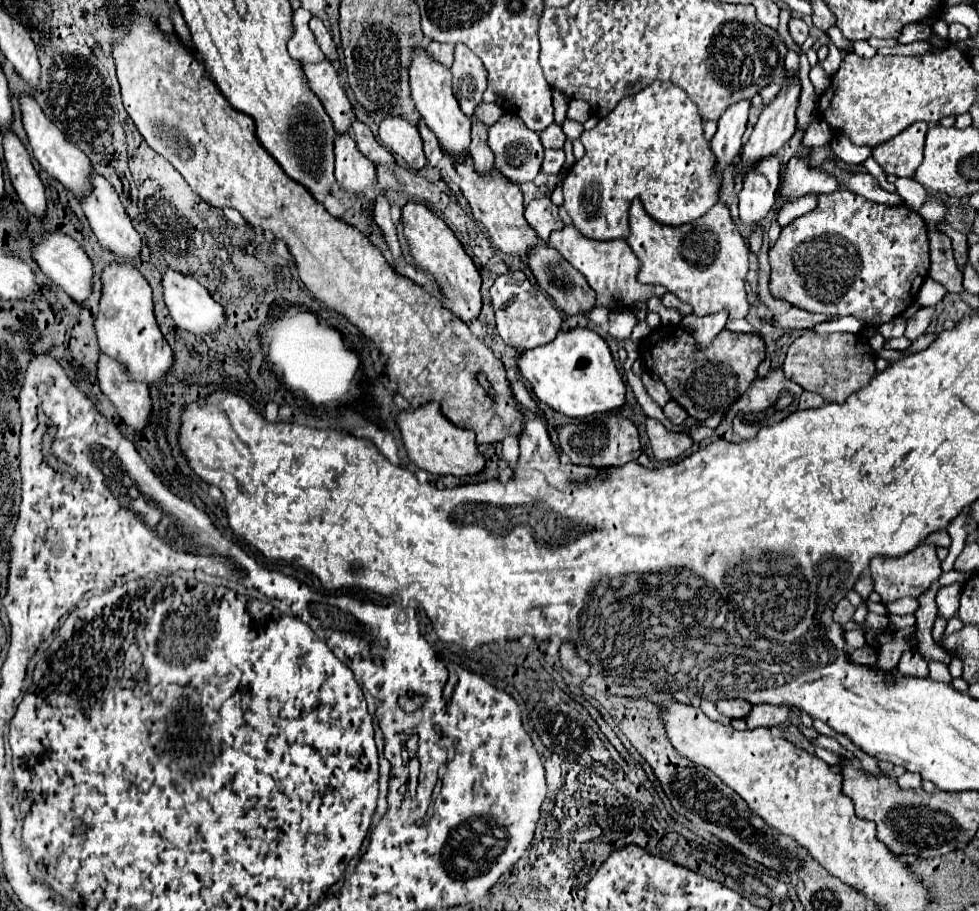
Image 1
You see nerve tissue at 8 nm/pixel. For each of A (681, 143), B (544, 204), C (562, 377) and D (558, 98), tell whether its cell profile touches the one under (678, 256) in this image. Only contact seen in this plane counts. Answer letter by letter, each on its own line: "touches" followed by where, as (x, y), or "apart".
A: touches (657, 220)
B: apart
C: apart
D: apart

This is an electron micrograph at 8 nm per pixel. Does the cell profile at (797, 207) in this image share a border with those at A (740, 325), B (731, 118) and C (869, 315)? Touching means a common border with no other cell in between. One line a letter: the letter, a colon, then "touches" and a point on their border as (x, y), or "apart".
A: apart
B: apart
C: touches (802, 214)

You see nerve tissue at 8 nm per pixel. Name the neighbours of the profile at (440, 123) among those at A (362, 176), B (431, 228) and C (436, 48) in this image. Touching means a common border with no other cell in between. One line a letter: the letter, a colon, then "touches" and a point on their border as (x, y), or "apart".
A: apart
B: apart
C: touches (434, 58)

